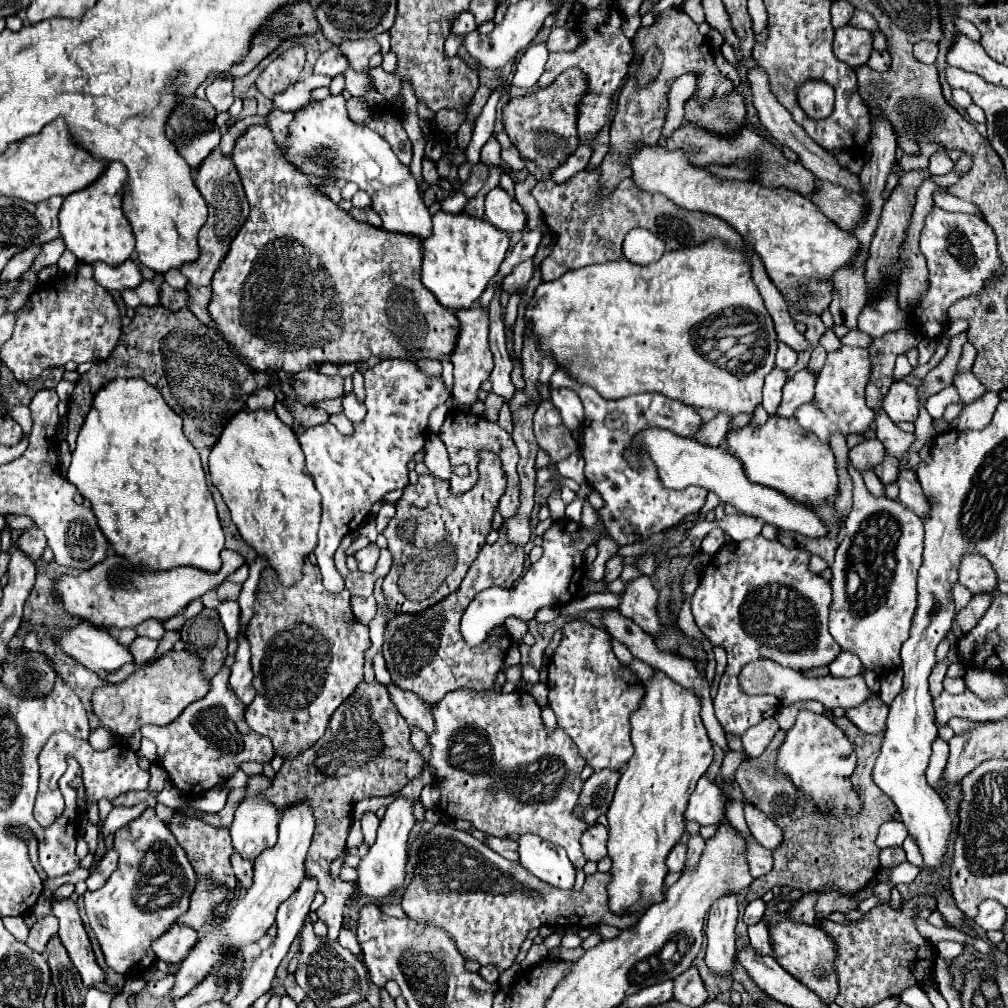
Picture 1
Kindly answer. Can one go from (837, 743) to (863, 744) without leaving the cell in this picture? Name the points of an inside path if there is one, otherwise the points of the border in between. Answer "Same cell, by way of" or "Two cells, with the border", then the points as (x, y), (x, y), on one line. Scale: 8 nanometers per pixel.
Two cells, with the border (854, 772), (857, 764), (854, 747), (846, 738), (845, 732), (842, 732), (842, 729), (838, 728), (836, 723), (828, 718)

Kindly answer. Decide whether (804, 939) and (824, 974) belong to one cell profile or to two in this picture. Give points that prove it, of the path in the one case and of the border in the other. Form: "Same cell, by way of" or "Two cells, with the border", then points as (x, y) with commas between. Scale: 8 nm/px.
Same cell, by way of (822, 957)

